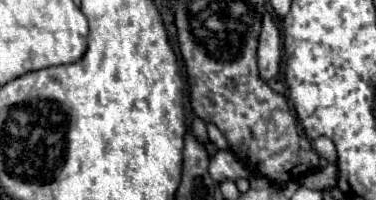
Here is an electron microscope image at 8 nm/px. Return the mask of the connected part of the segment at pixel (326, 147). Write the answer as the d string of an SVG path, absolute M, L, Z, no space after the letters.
M319 137L319 139L315 139L311 145L313 145L313 149L315 149L321 157L325 157L329 163L337 163L337 151L335 151L335 145L333 145L331 139Z

